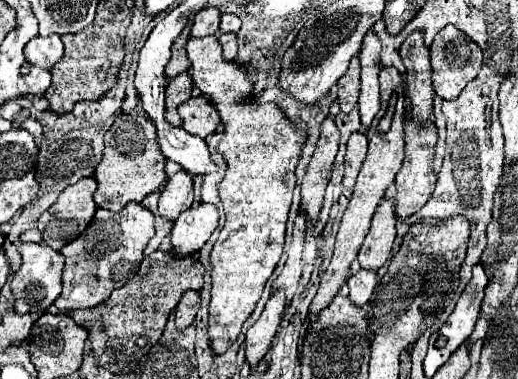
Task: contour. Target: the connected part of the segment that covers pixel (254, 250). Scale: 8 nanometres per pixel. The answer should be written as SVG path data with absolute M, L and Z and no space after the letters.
M189 37L187 41L187 55L191 61L191 79L201 89L205 97L215 103L221 121L223 121L223 141L217 149L221 149L223 157L227 159L227 173L219 183L219 197L225 209L225 227L221 229L213 251L211 251L211 263L213 263L213 289L211 289L211 305L209 305L209 341L213 353L225 353L227 347L237 339L241 333L243 321L251 315L255 309L263 287L267 279L271 277L281 253L283 253L283 241L285 241L285 223L287 213L291 207L291 195L295 187L295 167L301 153L301 145L305 141L305 125L291 125L289 119L279 111L277 105L263 105L253 107L245 103L251 97L251 83L249 75L243 67L235 65L233 61L227 63L221 57L221 45L215 37Z

